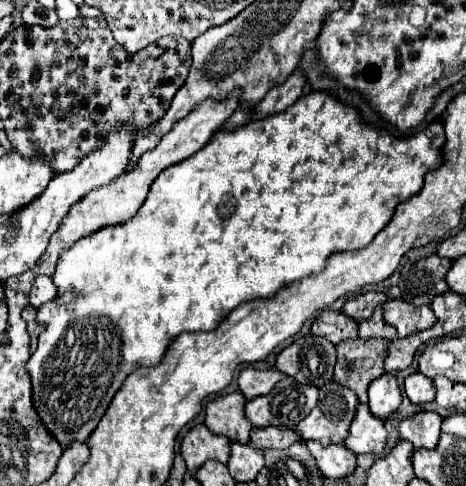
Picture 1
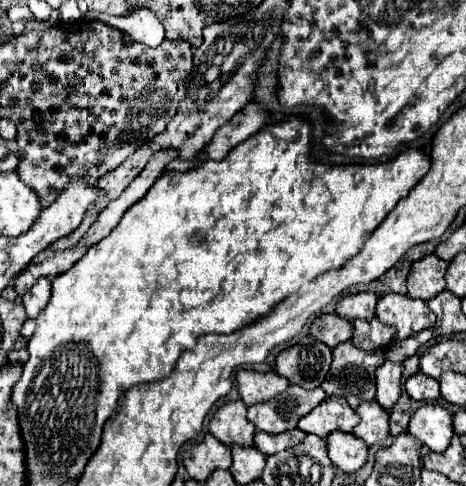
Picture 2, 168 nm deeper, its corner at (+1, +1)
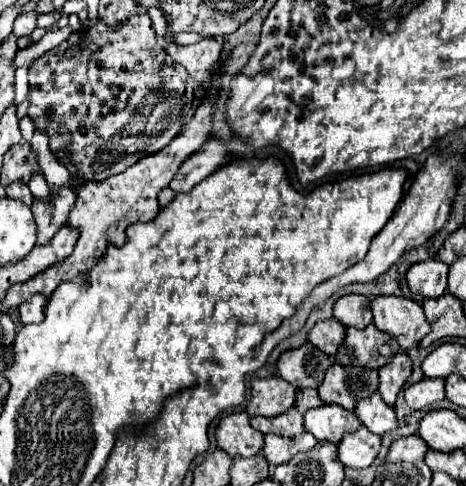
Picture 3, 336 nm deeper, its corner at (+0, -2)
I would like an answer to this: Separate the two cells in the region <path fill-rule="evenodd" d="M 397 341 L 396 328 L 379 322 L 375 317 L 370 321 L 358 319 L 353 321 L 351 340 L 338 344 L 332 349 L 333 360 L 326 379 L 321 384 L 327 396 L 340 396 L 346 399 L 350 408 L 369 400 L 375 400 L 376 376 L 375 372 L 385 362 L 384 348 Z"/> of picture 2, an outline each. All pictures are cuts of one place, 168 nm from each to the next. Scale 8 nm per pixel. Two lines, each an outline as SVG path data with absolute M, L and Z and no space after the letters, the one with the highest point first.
M376 317L370 321L362 319L353 321L351 342L360 350L375 352L389 347L394 341L397 341L396 328L379 322Z
M351 340L338 344L332 349L333 360L326 379L321 384L322 390L327 396L340 396L346 399L350 408L358 408L358 405L369 400L375 400L376 376L375 372L385 362L384 349L375 352L365 352L356 348Z

